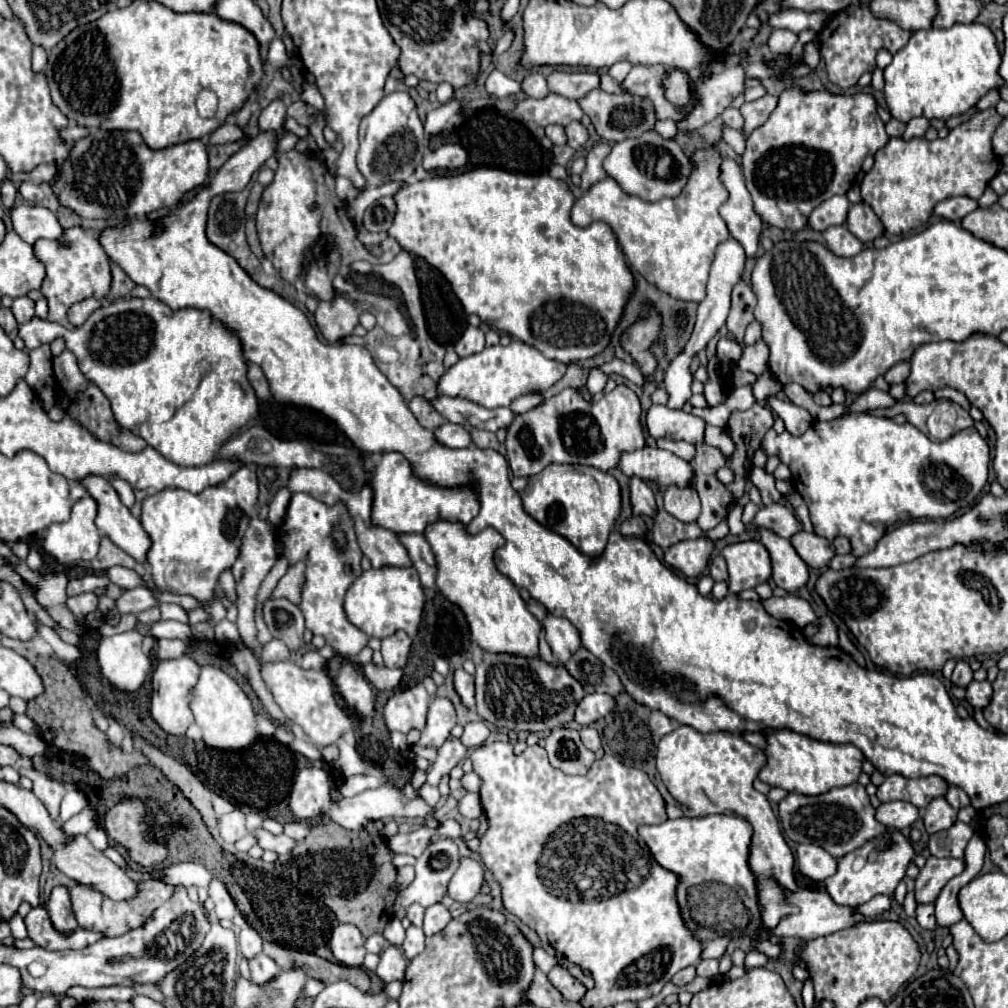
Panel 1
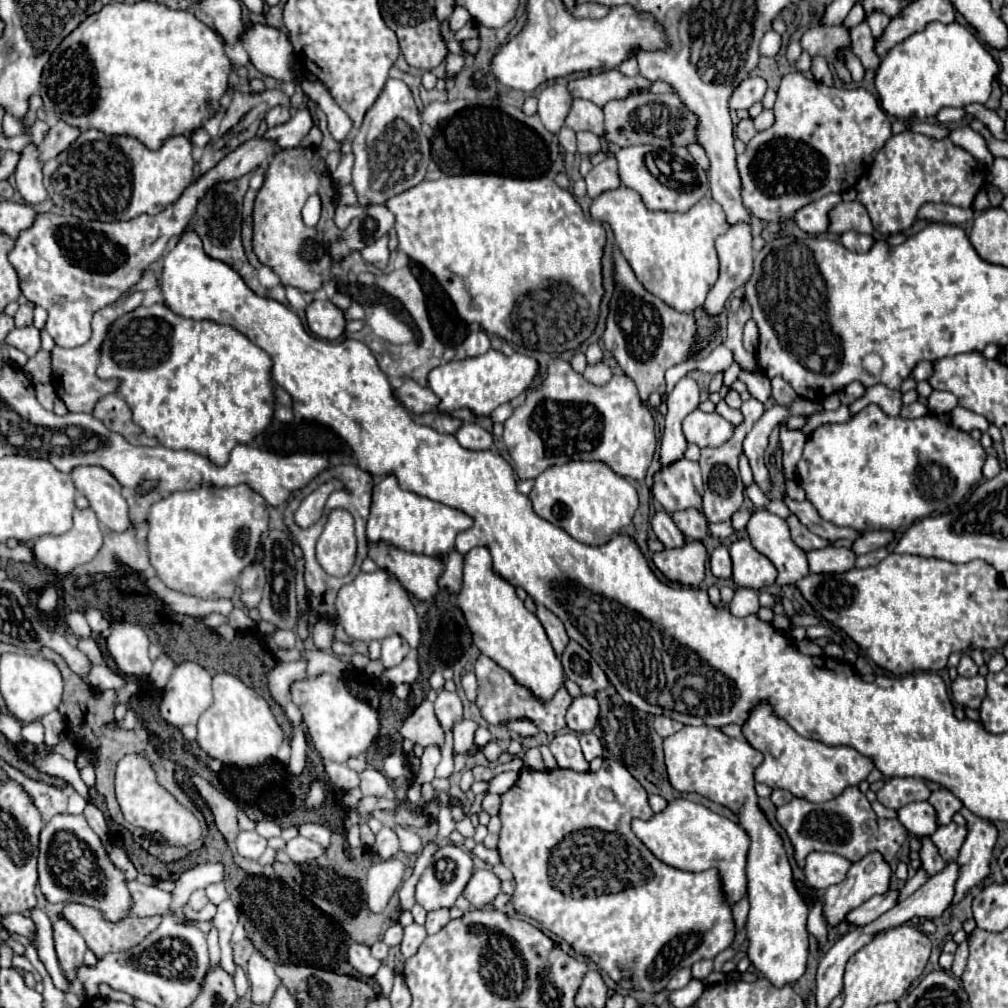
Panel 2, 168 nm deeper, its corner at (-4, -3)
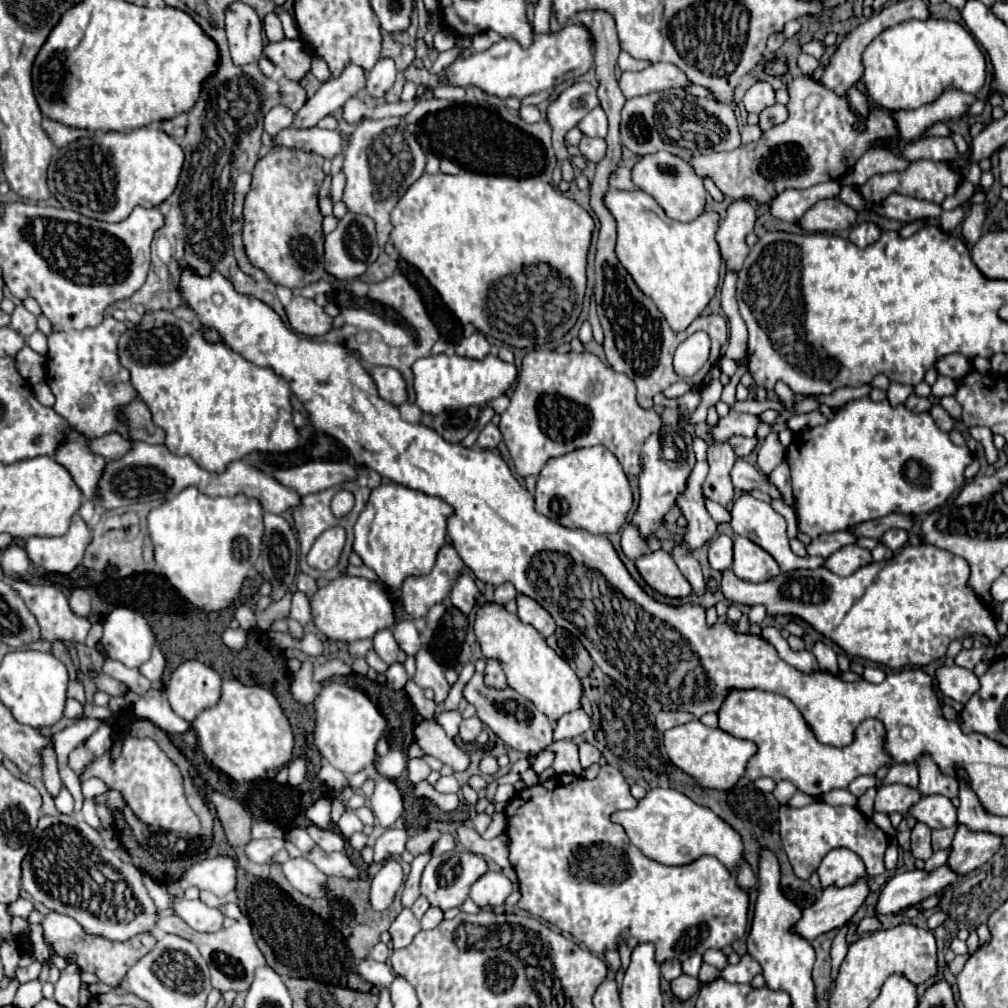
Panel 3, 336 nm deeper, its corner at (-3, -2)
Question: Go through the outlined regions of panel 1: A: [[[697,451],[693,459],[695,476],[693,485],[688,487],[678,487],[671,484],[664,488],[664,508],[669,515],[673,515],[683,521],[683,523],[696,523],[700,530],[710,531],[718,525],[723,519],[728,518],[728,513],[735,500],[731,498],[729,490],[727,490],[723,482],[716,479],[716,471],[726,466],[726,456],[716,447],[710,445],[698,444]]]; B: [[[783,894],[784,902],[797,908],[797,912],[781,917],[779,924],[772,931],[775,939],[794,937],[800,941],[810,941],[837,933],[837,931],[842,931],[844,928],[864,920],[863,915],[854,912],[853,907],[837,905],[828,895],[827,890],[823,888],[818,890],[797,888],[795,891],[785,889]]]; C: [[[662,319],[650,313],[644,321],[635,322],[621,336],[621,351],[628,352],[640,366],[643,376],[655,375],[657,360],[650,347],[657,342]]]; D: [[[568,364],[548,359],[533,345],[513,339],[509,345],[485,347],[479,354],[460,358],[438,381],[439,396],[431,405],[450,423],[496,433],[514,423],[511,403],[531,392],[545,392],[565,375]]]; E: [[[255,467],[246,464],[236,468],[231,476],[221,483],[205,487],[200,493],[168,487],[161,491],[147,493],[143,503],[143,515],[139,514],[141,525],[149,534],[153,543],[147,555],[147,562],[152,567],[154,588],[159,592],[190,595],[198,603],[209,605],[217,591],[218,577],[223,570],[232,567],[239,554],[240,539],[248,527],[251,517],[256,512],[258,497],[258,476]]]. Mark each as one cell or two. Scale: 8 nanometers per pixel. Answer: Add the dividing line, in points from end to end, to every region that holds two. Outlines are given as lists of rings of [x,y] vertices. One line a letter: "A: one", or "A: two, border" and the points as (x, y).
A: two, border (693, 485), (698, 494), (700, 506), (696, 521)
B: one
C: one
D: two, border (439, 394), (467, 398), (472, 402), (489, 408), (499, 406), (509, 408)
E: one

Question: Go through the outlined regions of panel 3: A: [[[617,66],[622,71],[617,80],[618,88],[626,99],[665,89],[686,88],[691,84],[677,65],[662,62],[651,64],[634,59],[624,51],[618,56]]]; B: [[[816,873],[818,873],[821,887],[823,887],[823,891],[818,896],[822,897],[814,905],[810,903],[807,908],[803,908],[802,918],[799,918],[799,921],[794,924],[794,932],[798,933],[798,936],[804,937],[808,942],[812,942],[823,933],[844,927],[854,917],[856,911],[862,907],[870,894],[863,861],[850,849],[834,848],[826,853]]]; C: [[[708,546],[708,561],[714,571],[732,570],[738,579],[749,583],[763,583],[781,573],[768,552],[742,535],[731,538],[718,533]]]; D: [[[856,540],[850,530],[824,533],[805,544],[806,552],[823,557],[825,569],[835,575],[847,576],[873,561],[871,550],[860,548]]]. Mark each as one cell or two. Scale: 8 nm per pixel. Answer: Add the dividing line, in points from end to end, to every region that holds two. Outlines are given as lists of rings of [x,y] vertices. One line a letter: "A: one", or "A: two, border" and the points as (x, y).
A: two, border (650, 63), (648, 66), (636, 71), (622, 72)
B: two, border (866, 878), (861, 877), (851, 884), (843, 886), (832, 884), (823, 888)
C: two, border (733, 538), (732, 554), (731, 569)
D: two, border (854, 544), (844, 544), (824, 558)

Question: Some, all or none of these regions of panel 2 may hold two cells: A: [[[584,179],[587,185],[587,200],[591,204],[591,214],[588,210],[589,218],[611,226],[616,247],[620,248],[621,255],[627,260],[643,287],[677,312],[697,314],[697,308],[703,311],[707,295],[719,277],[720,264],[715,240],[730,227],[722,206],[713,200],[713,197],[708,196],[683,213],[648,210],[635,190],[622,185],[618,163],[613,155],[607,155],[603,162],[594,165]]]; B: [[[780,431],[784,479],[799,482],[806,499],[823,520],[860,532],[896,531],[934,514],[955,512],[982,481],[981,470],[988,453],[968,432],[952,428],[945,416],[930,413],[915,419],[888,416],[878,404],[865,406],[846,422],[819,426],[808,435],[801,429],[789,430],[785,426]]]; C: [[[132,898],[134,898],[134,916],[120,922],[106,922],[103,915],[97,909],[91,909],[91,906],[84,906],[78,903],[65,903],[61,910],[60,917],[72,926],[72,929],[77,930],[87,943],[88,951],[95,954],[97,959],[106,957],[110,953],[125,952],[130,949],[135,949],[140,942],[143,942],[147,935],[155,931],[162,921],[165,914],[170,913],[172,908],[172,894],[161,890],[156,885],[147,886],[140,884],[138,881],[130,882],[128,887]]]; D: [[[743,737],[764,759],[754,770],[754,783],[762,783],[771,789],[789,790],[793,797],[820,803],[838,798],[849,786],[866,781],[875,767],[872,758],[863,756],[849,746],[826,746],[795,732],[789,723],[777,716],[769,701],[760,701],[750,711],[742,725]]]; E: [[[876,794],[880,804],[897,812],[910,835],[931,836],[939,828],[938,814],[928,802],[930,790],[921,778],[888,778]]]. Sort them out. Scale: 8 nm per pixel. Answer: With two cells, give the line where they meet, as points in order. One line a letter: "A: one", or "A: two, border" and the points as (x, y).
A: two, border (622, 185), (615, 189), (603, 191), (589, 200)
B: two, border (807, 435), (801, 455), (796, 463), (796, 478)
C: two, border (134, 916), (148, 916), (161, 917)
D: one
E: two, border (927, 801), (911, 801), (896, 811)

